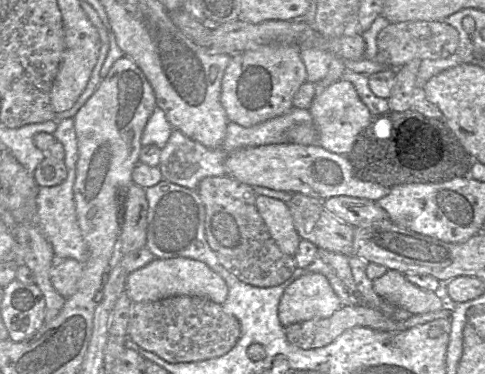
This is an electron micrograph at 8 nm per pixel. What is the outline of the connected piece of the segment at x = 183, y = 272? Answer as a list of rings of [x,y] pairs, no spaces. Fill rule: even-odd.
[[[177,257],[154,259],[146,266],[128,274],[126,289],[133,303],[152,302],[173,296],[203,297],[222,305],[228,296],[224,279],[202,261]]]

